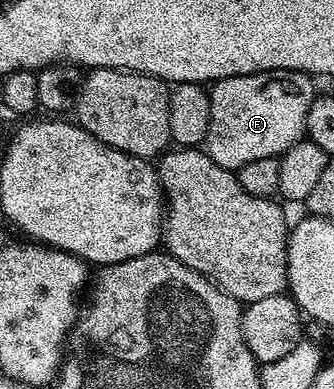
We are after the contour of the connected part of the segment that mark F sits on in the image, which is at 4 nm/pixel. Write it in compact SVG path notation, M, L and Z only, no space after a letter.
M256 72L216 81L209 92L210 158L219 166L236 170L259 158L281 157L305 136L307 110L311 110L315 95L312 82L304 72Z

